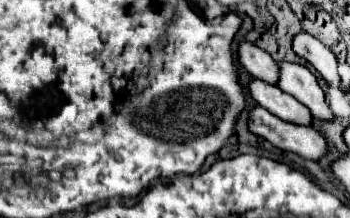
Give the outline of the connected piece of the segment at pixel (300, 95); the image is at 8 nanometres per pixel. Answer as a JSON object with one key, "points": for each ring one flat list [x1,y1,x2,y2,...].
{"points":[[278,63,278,67,280,67,280,77,276,85,284,93,290,93,292,97,296,97,318,119,334,117,328,103,324,101,324,91,318,85,316,75,308,67,298,63]]}

